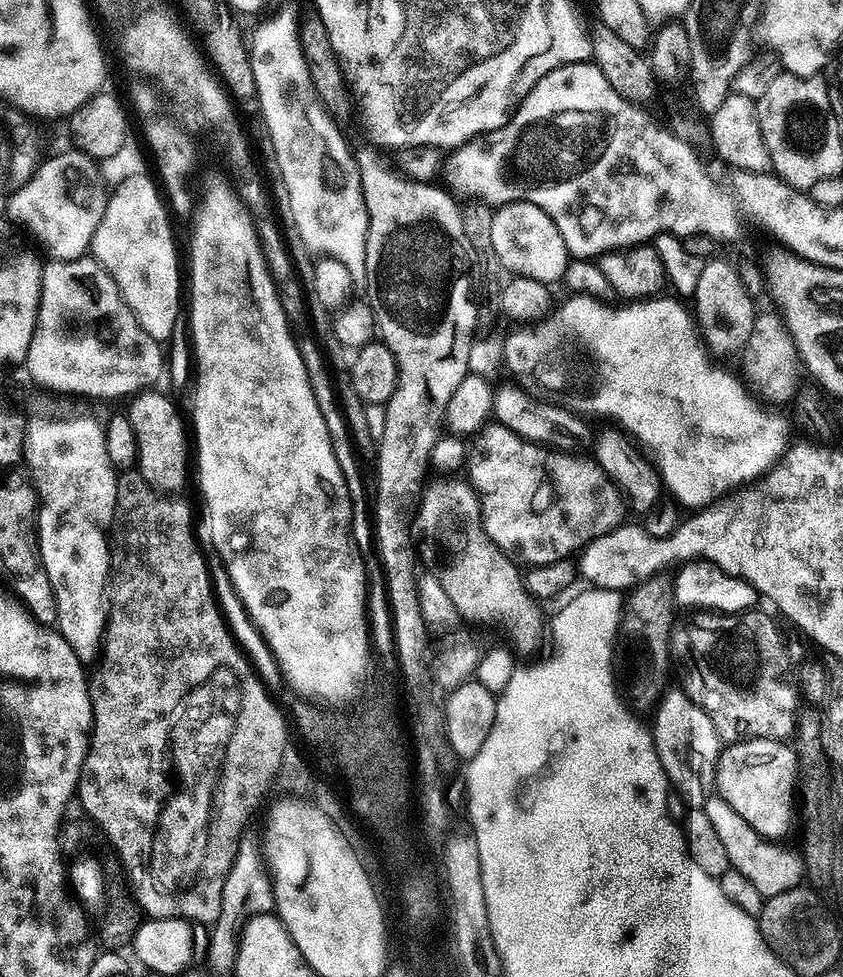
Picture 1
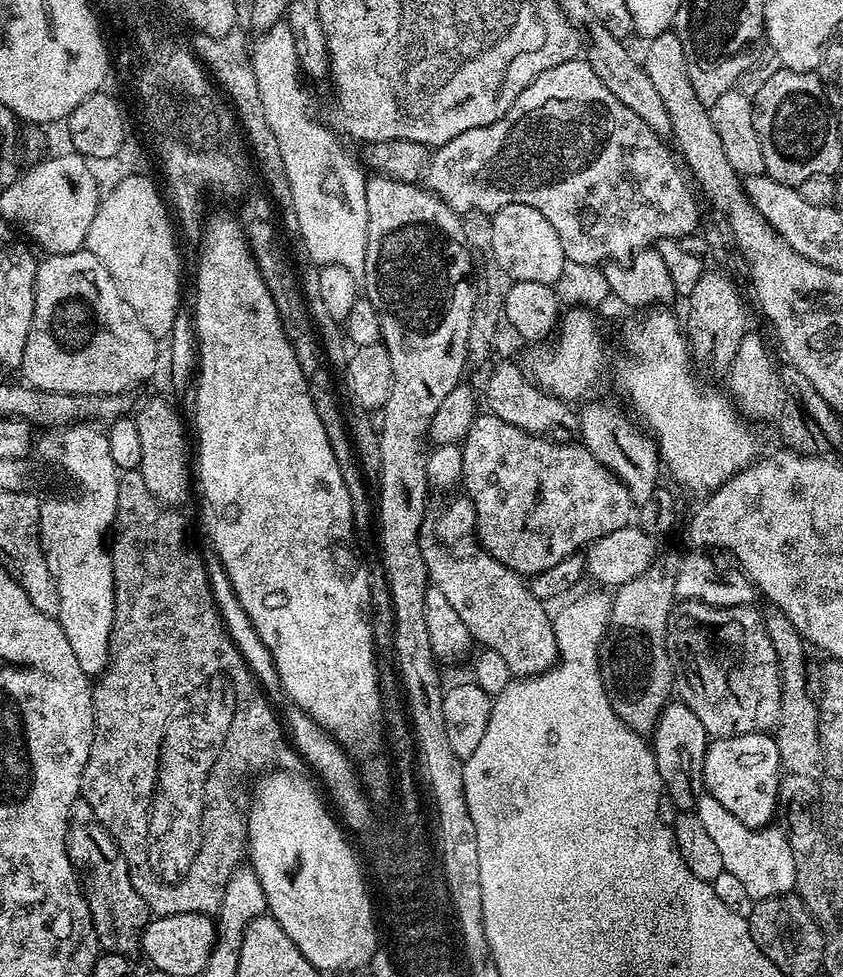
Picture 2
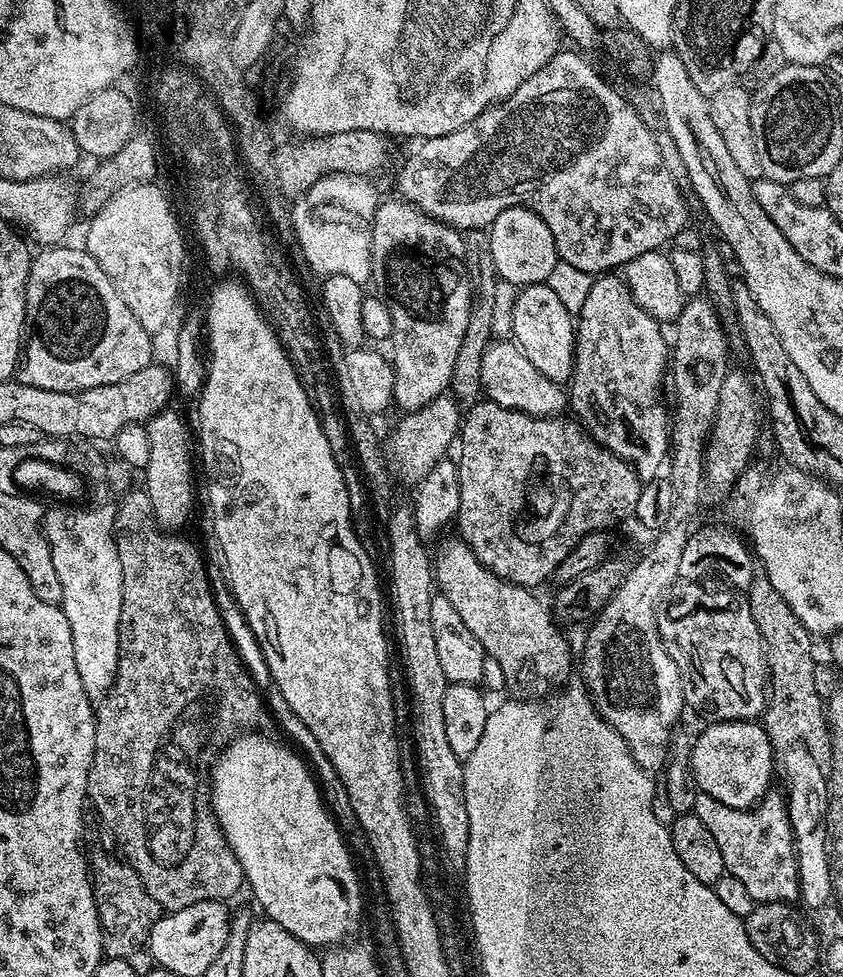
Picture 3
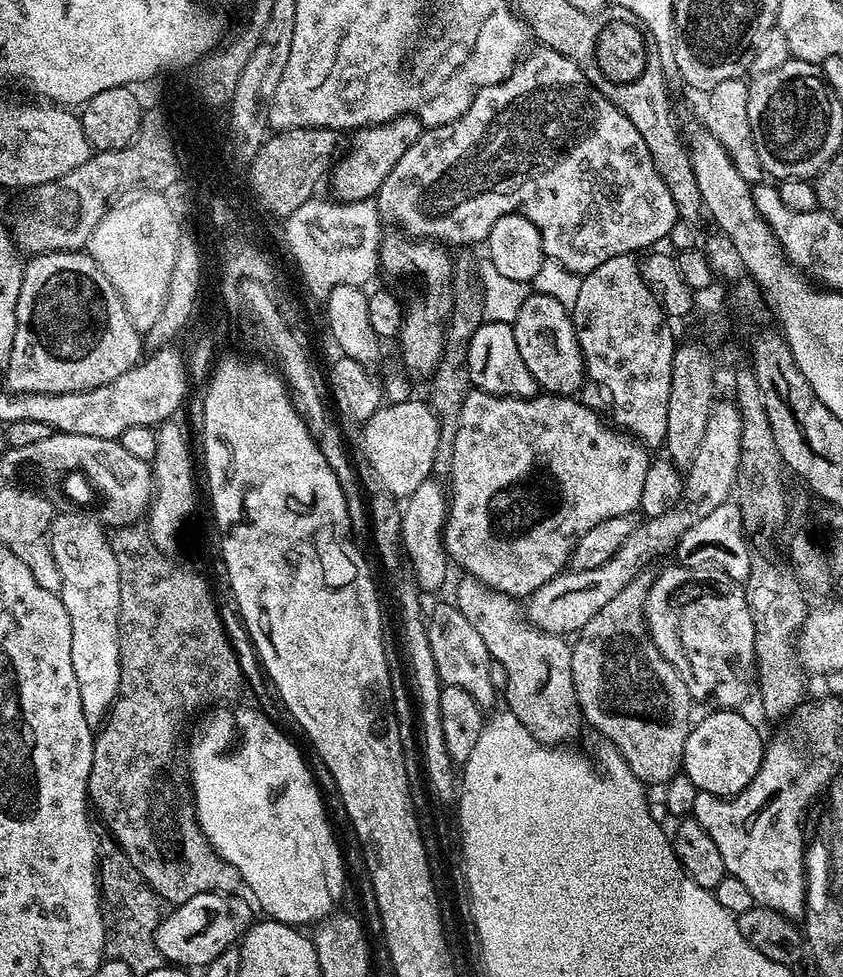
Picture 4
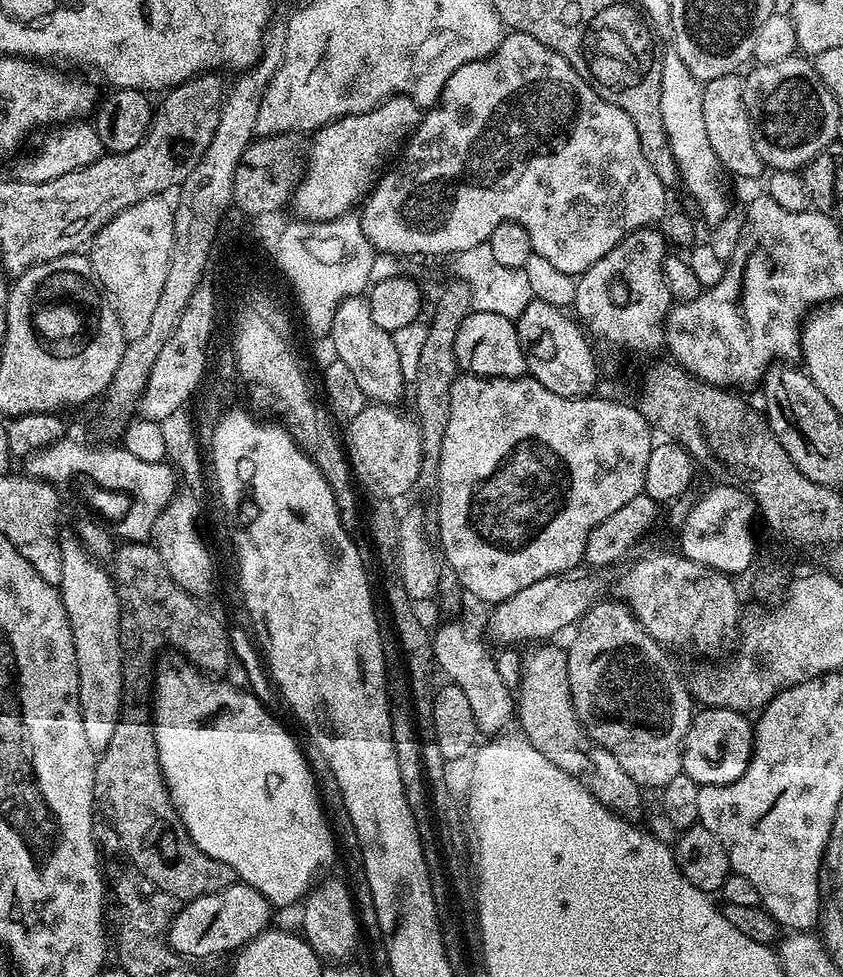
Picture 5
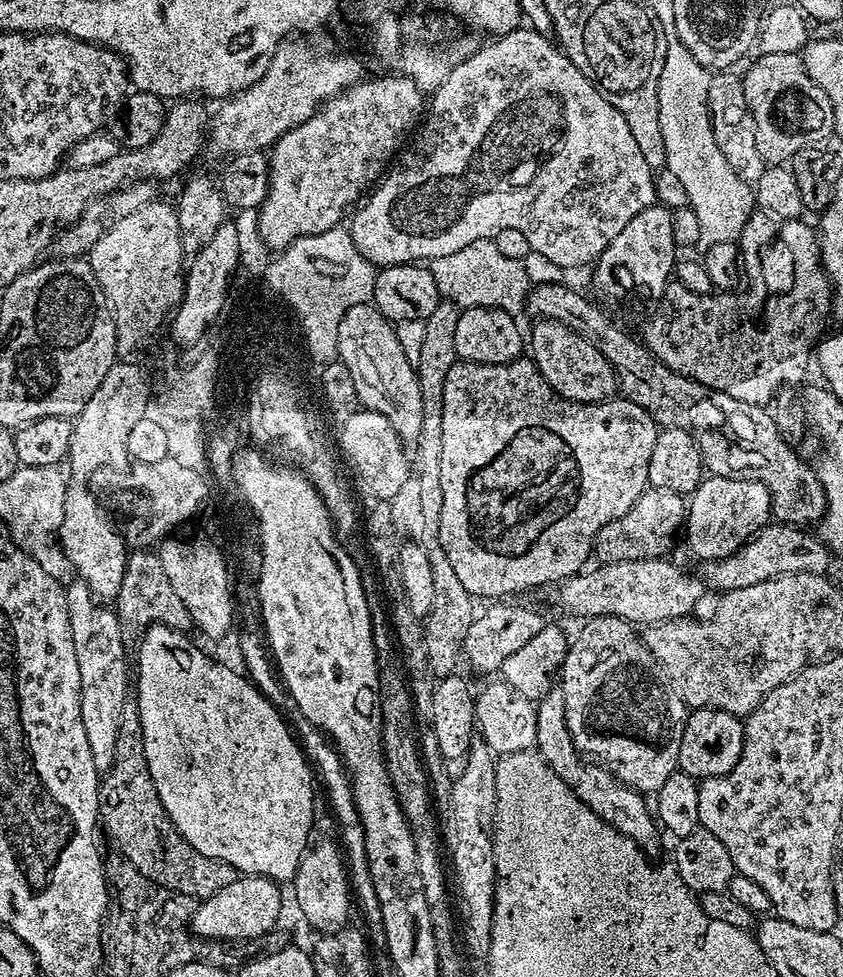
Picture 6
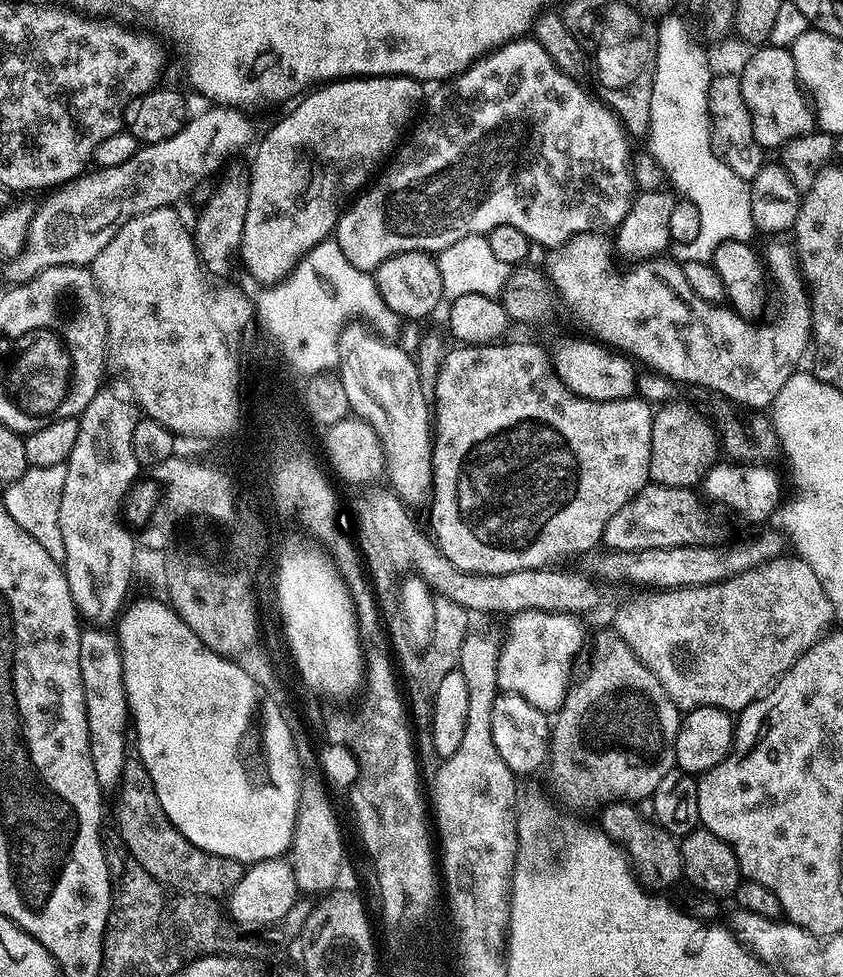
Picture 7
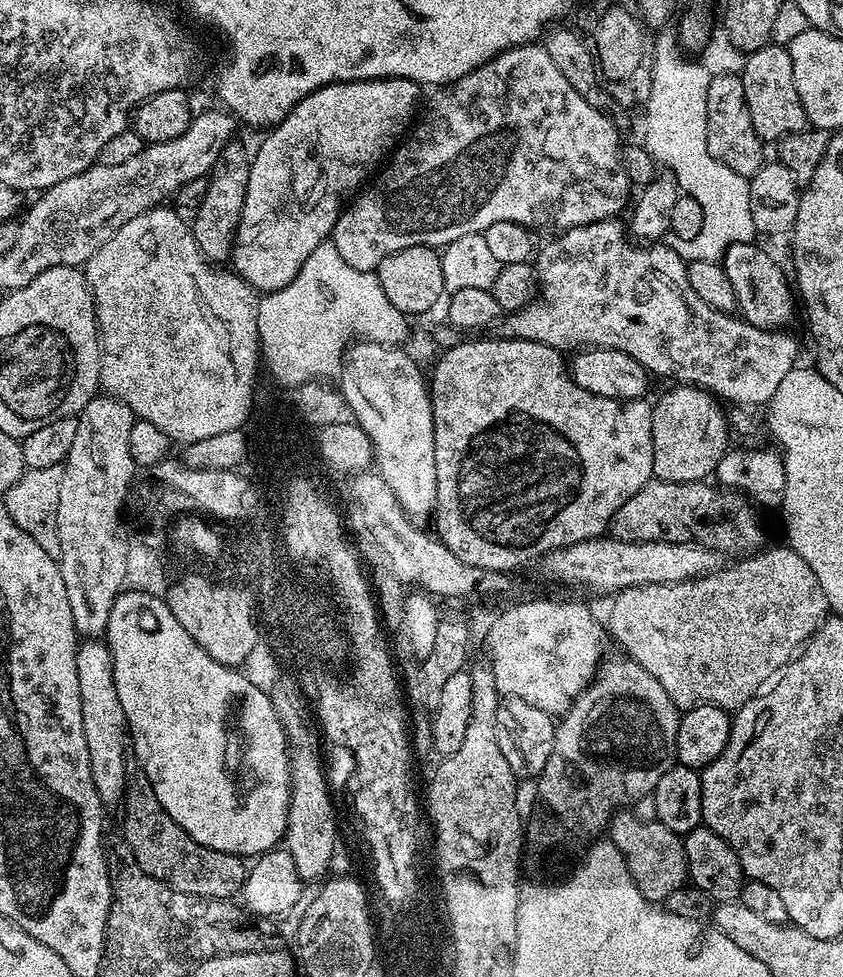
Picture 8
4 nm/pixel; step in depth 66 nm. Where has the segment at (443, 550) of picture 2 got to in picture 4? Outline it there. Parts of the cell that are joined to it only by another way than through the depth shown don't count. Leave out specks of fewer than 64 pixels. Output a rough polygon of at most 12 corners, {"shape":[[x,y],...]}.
{"shape":[[467,574],[454,603],[507,680],[541,744],[582,726],[572,644]]}

